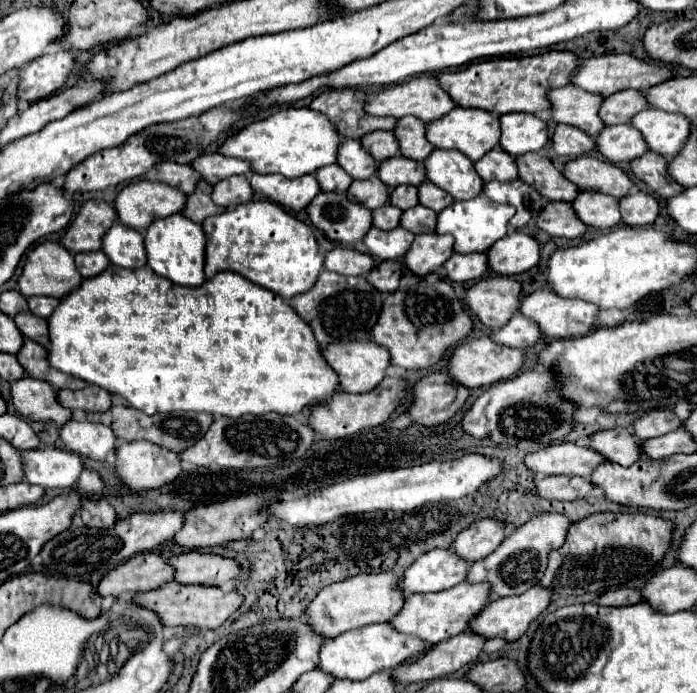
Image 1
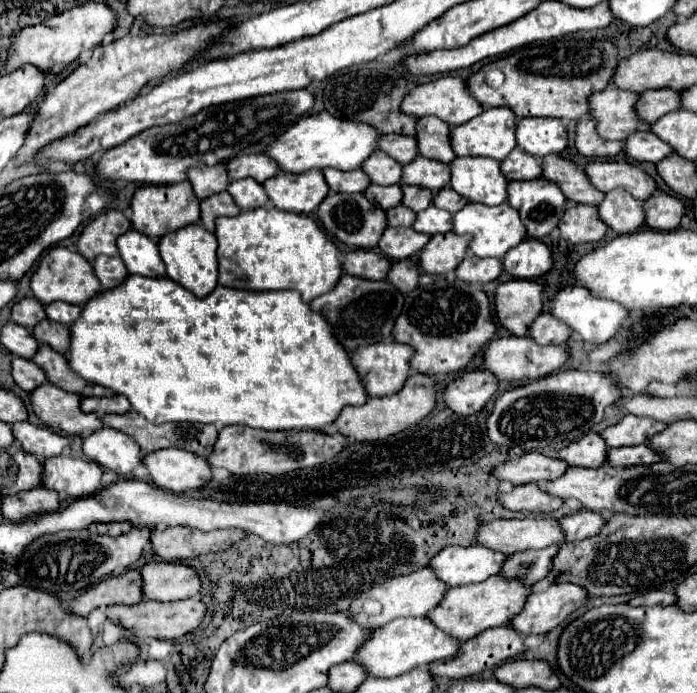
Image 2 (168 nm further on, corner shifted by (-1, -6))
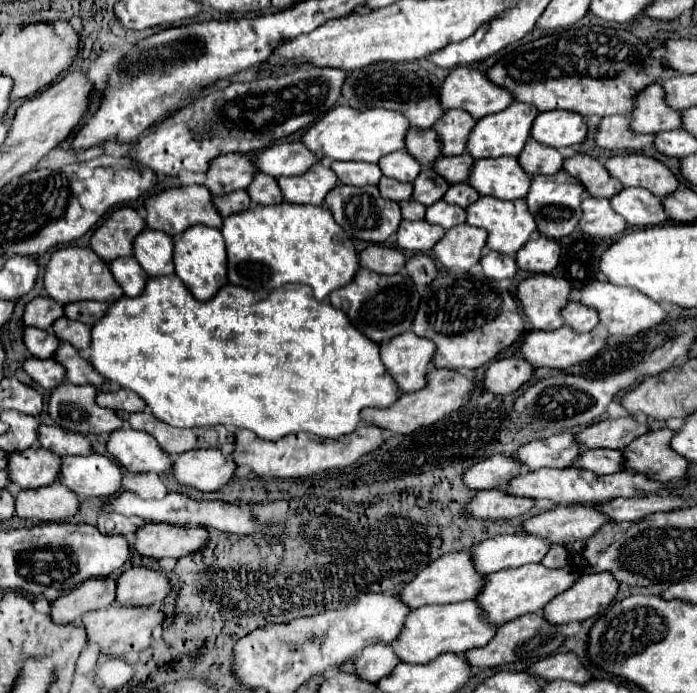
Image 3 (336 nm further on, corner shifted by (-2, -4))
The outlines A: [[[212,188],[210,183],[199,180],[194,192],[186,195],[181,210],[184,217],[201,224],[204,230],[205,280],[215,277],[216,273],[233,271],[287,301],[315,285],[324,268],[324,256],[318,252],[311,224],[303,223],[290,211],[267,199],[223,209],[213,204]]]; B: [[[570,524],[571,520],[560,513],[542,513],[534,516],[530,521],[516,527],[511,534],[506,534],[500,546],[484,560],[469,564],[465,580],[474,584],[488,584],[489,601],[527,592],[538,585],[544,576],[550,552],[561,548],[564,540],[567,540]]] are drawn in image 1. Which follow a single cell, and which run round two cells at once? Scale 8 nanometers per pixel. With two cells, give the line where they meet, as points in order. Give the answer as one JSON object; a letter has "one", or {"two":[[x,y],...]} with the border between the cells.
{"A":{"two":[[224,209],[218,214],[208,216],[200,223]]},"B":"one"}

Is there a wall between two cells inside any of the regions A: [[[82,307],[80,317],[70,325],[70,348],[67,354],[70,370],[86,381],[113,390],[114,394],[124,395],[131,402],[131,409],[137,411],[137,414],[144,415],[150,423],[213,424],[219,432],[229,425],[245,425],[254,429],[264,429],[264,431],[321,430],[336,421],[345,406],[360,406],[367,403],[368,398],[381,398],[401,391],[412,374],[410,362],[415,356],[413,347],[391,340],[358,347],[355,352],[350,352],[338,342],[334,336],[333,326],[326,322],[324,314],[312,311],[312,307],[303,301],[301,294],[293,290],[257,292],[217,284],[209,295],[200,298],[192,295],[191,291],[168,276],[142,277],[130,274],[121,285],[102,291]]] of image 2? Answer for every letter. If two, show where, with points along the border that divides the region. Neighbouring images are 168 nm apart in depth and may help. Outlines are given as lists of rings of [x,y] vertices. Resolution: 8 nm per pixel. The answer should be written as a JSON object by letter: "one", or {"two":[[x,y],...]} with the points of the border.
{"A":{"two":[[352,352],[352,363],[368,397]]}}

